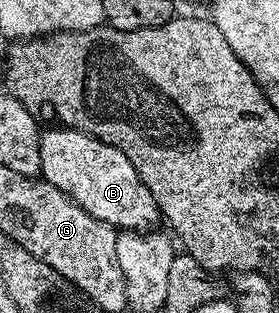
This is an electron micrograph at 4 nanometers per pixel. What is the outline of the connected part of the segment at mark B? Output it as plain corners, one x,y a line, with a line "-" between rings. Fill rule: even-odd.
57,127
40,136
40,174
42,180
60,187
88,215
114,226
119,231
150,231
159,224
160,214
152,191
144,187
136,167
108,143
79,129

